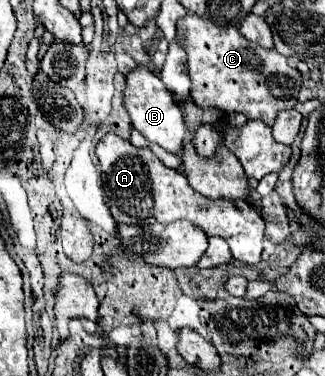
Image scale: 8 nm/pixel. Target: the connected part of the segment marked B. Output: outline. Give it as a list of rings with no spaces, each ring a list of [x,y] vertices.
[[[138,64],[134,70],[126,76],[126,88],[124,88],[124,108],[130,114],[132,126],[152,144],[158,144],[164,150],[172,154],[180,154],[182,142],[186,136],[186,124],[182,118],[182,112],[178,106],[174,106],[170,90],[162,86],[162,80],[152,74],[146,66]]]

